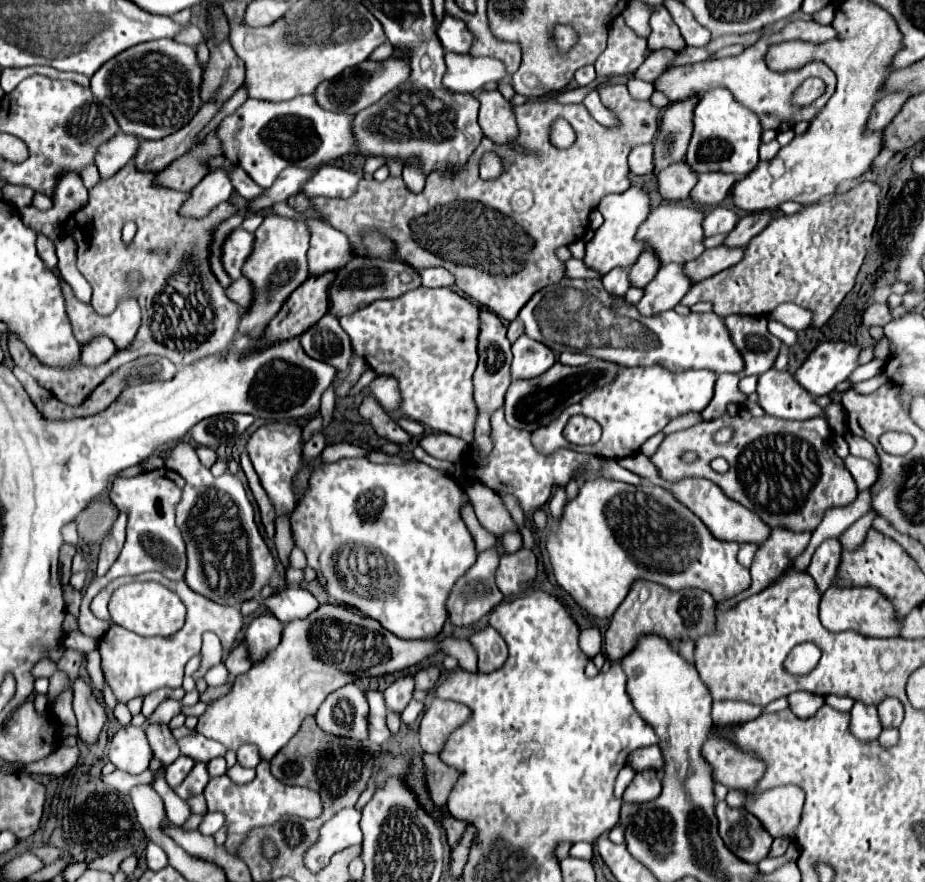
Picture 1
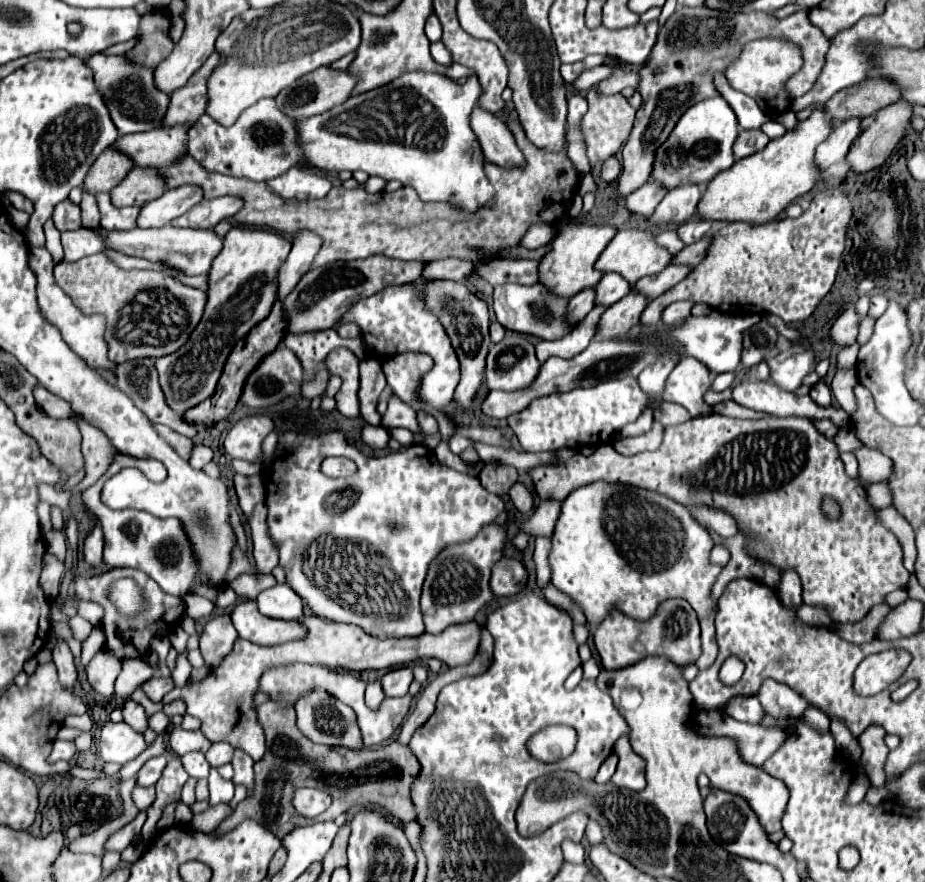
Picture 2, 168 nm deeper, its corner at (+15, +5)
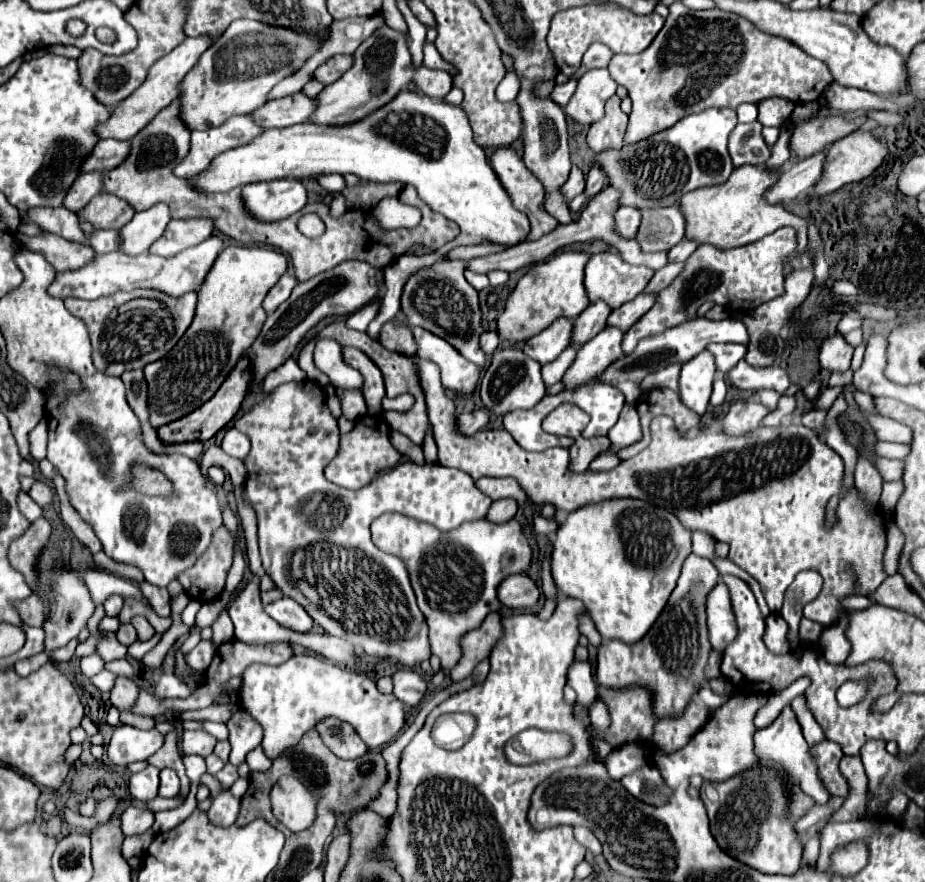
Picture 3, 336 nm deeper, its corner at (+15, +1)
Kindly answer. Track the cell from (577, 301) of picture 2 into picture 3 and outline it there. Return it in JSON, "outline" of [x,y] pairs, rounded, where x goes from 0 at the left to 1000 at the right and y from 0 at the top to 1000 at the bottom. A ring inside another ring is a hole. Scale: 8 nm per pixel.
{"outline":[[[601,362],[595,371],[584,375],[579,382],[571,384],[566,391],[566,400],[582,409],[584,414],[590,414],[599,409],[616,389],[618,378],[618,364],[616,362]]]}

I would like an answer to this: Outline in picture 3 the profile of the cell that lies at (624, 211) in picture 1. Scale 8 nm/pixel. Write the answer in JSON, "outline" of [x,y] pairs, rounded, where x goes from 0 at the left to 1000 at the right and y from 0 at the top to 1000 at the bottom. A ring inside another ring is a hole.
{"outline":[[[605,287],[590,298],[573,303],[573,307],[560,319],[556,330],[547,341],[545,355],[538,359],[536,378],[541,384],[562,389],[582,380],[588,371],[605,359],[623,362],[636,346],[636,334],[631,330],[631,303],[636,298],[634,287]]]}

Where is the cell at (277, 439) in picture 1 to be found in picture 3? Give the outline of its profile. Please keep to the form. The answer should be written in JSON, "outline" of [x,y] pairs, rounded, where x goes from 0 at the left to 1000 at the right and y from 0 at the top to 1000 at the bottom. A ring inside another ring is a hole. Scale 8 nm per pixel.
{"outline":[[[249,484],[240,498],[240,509],[249,518],[264,520],[270,511],[270,498],[264,491],[259,491],[255,484]]]}

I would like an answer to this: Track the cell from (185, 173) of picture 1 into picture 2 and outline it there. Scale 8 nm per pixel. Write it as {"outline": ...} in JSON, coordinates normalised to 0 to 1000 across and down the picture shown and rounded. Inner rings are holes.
{"outline":[[[145,189],[130,210],[119,217],[121,230],[125,235],[134,232],[158,232],[160,228],[177,221],[182,217],[182,207],[177,207],[177,198],[169,189]]]}

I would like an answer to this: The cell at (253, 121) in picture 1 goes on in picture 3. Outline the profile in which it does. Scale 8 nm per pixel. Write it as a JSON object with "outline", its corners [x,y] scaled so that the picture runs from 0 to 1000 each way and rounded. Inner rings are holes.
{"outline":[[[257,130],[242,137],[238,144],[229,144],[223,149],[208,149],[205,171],[203,176],[188,189],[190,201],[208,201],[225,189],[225,185],[253,167],[270,162],[283,144],[272,139],[270,130]]]}

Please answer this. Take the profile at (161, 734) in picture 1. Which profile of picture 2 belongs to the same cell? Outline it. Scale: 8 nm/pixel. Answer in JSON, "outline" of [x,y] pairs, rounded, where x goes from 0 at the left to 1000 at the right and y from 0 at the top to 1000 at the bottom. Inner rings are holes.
{"outline":[[[138,793],[132,802],[132,808],[134,808],[134,817],[149,831],[156,833],[156,829],[160,827],[160,811],[156,806],[156,802],[143,793]]]}

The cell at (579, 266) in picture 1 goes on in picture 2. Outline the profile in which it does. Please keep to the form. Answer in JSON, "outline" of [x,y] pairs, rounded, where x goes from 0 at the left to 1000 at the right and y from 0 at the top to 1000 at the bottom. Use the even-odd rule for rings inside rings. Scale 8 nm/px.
{"outline":[[[538,294],[536,298],[528,298],[519,312],[528,316],[532,323],[543,323],[543,321],[560,321],[560,323],[577,323],[584,319],[584,296],[573,296],[573,294]]]}

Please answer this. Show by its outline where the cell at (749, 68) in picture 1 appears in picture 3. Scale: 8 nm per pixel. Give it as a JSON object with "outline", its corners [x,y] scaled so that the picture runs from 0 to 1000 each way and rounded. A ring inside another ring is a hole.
{"outline":[[[657,78],[634,80],[625,90],[625,99],[610,121],[610,130],[625,142],[640,142],[653,133],[653,117],[666,105],[666,92]]]}

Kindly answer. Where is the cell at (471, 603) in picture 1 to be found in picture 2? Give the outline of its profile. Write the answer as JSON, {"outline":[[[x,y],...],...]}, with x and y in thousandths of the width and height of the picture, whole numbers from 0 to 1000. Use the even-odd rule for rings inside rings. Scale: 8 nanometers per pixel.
{"outline":[[[528,595],[523,598],[523,602],[519,602],[519,607],[515,607],[515,611],[497,616],[497,620],[484,620],[484,625],[478,625],[469,634],[458,659],[456,681],[454,681],[463,718],[476,718],[484,709],[510,704],[517,690],[521,690],[532,679],[532,670],[528,666],[530,647],[536,634],[541,634],[543,629],[545,613],[547,613],[547,598]]]}

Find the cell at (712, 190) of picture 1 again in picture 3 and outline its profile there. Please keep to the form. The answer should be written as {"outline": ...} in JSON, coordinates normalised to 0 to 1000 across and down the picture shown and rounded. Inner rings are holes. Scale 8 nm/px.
{"outline":[[[733,232],[694,241],[694,253],[688,266],[696,287],[724,285],[739,271],[739,244]]]}

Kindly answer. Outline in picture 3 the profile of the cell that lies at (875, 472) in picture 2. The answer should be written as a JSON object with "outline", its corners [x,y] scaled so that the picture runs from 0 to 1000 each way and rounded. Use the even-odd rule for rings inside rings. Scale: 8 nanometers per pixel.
{"outline":[[[947,520],[947,529],[956,545],[971,545],[977,536],[977,523],[964,523],[964,520]]]}

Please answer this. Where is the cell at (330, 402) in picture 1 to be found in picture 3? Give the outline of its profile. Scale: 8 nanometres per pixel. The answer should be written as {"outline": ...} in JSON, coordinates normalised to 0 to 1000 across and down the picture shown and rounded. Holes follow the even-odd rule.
{"outline":[[[262,405],[257,409],[257,414],[251,418],[251,423],[246,425],[246,430],[240,434],[240,439],[234,443],[234,448],[221,457],[218,461],[214,461],[212,466],[208,466],[205,471],[201,471],[199,475],[186,477],[177,484],[171,484],[171,495],[175,502],[203,502],[203,500],[225,500],[229,498],[257,466],[266,441],[270,437],[270,414],[268,414],[268,405]]]}

